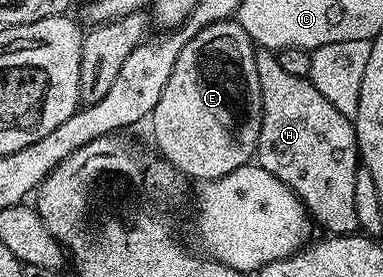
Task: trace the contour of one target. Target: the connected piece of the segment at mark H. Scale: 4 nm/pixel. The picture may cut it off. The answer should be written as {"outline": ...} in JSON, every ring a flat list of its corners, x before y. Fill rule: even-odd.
{"outline":[[256,48,257,79,263,88,263,118,259,132,257,164,277,175,285,187,289,187,301,199,311,215,311,220,331,235,351,235,359,229,357,206,353,204,353,183,357,183,357,171,361,168,359,144,355,134,355,122,341,115,310,79,289,75,281,68,278,56,270,49]]}

